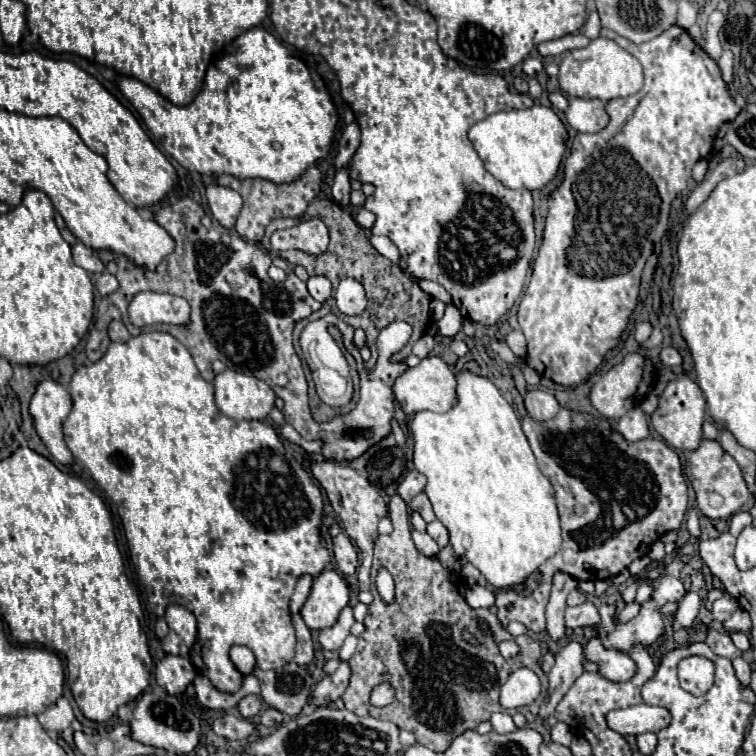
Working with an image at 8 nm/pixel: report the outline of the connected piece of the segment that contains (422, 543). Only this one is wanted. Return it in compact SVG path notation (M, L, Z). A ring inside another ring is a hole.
M412 530L412 540L414 540L414 546L424 554L424 556L438 556L440 548L436 544L436 540L428 534L420 534L416 530Z

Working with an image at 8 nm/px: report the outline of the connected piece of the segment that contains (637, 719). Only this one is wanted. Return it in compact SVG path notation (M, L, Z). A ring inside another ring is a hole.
M638 704L622 710L612 710L606 716L608 728L622 736L638 736L646 732L657 733L664 726L668 726L670 714L666 708Z

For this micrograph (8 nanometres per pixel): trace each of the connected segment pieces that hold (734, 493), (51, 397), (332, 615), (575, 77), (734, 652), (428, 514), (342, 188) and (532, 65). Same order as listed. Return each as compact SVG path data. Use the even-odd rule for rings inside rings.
M704 438L700 442L700 446L690 454L690 458L686 462L686 474L688 474L688 480L694 488L694 492L696 492L696 506L708 518L728 518L734 512L738 512L750 498L750 492L742 478L740 466L728 452L724 452L724 448L720 446L718 440ZM714 496L720 496L722 502L712 504Z
M42 380L30 400L30 416L34 420L34 428L48 452L60 464L72 462L72 454L60 432L60 424L68 416L70 408L72 398L68 390L54 380Z
M324 570L314 578L308 600L300 614L310 630L322 630L336 622L342 608L348 606L348 586L336 570Z
M596 38L582 50L570 50L560 62L558 82L564 94L578 98L598 98L608 102L612 98L632 96L642 88L642 66L640 62L620 48L614 40Z
M710 628L710 630L708 630L708 634L706 634L706 644L712 648L712 652L714 652L716 656L722 656L722 658L728 658L728 660L734 660L734 658L742 656L742 650L738 650L738 648L732 644L730 636L718 632L716 628Z
M420 492L418 496L414 496L410 502L408 502L408 508L410 510L414 510L414 512L418 512L426 522L432 522L436 516L434 516L434 512L432 512L432 506L430 506L430 500L428 500L428 496L424 494L424 492Z
M340 170L334 178L332 184L332 196L340 206L350 204L350 180L348 180L348 170Z
M530 56L530 58L524 60L524 74L530 76L530 78L534 78L538 72L542 72L542 68L544 68L544 64L536 56Z

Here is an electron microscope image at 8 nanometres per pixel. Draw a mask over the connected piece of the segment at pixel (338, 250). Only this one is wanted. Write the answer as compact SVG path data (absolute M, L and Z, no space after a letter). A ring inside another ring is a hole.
M316 198L308 206L306 214L324 220L324 224L328 226L328 232L330 232L330 246L328 246L328 250L324 254L320 254L320 256L306 254L306 252L300 252L300 250L274 252L274 254L278 254L280 258L288 260L290 264L302 264L308 270L310 276L326 276L332 283L333 289L337 289L342 278L354 278L354 280L358 280L366 288L368 308L360 316L360 328L364 328L364 332L368 336L366 346L370 348L372 356L376 356L376 336L378 336L378 332L386 324L390 324L392 320L406 320L408 324L412 324L414 332L412 332L410 342L416 342L426 332L426 328L428 328L428 320L430 320L428 302L430 302L430 296L426 292L422 292L412 282L412 278L406 276L396 264L392 264L384 256L380 256L372 248L372 244L366 238L364 230L350 216L350 212L342 210L336 202L332 202L328 198Z

